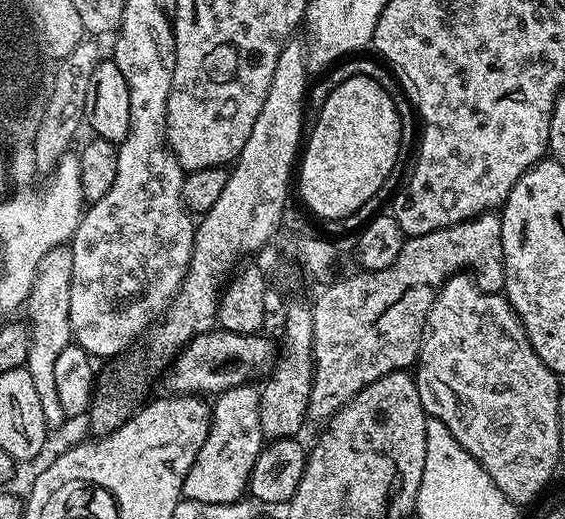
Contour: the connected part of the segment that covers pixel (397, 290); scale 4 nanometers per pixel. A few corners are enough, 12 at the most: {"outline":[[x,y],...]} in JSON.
{"outline":[[496,211],[406,239],[312,301],[308,419],[416,365],[429,311],[473,268],[504,289]]}

